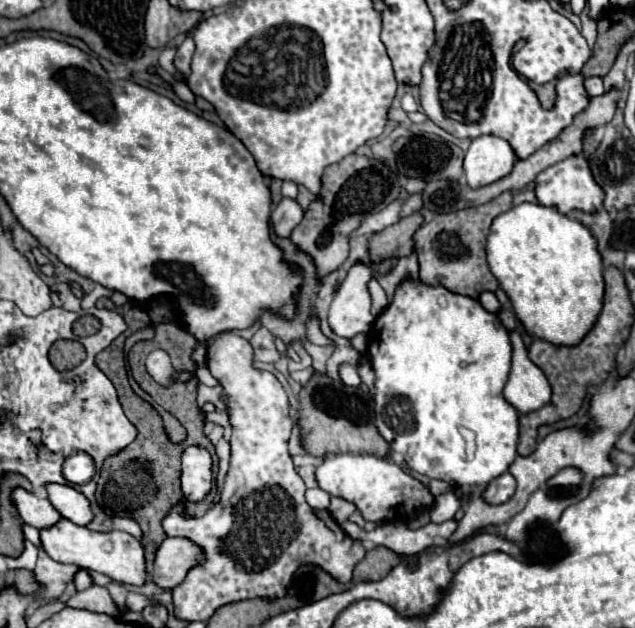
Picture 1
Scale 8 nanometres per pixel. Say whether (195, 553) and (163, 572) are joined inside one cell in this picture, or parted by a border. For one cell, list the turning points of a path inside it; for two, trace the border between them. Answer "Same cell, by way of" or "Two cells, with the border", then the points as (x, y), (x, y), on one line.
Same cell, by way of (177, 558)

